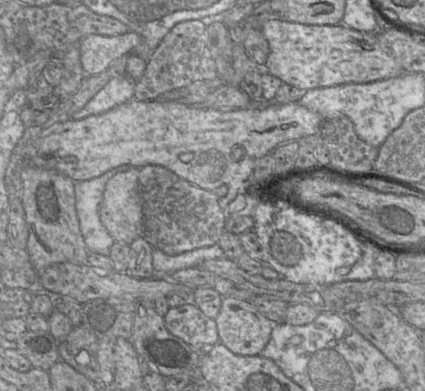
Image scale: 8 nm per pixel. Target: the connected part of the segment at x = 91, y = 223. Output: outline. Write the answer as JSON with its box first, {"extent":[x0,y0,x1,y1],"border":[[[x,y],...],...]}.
{"extent":[74,165,135,256],"border":[[[121,165],[104,174],[89,179],[74,181],[75,208],[80,230],[89,251],[109,256],[115,239],[109,234],[100,219],[100,207],[107,182],[117,173],[135,168]]]}

